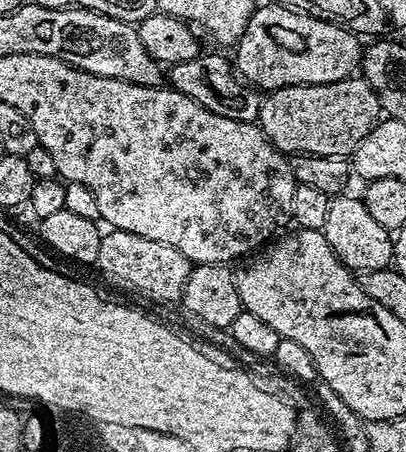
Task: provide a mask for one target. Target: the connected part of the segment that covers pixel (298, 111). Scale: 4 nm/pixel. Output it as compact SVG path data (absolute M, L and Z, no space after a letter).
M350 77L323 85L305 85L304 87L284 87L270 91L262 98L261 112L258 115L262 135L282 153L293 155L344 155L348 156L363 137L379 122L382 114L379 101L366 85L364 78Z

